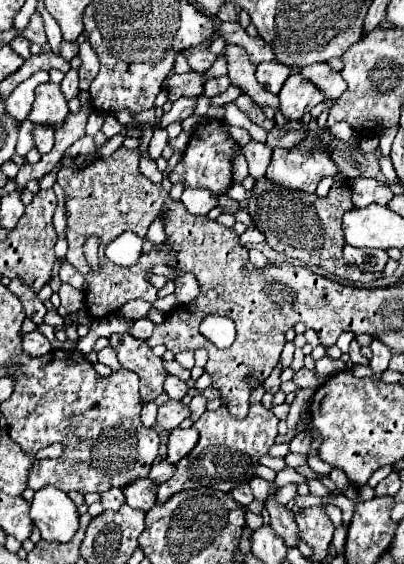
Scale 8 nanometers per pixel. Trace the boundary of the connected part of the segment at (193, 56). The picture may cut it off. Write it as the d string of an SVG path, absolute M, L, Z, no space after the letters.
M193 48L187 56L187 62L193 70L209 70L213 60L215 60L215 56L209 54L205 48Z

